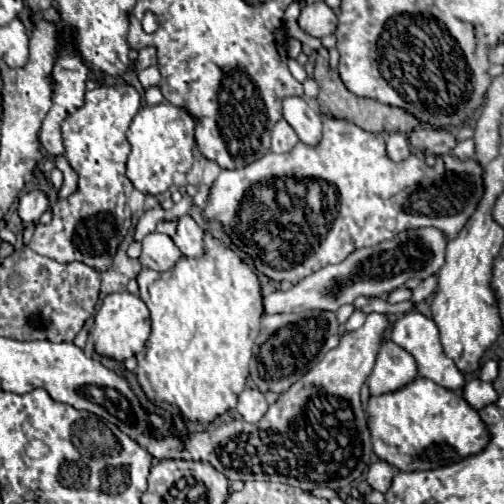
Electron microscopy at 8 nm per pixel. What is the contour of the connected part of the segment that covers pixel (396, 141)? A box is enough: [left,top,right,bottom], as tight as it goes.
[386,132,410,162]

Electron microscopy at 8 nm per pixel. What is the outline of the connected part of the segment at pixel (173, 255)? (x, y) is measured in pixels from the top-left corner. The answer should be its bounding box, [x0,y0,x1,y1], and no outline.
[140,232,182,272]

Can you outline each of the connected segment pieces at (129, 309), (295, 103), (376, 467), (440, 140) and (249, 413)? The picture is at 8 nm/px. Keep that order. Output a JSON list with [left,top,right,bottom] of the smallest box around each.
[[90,292,150,362],[284,98,322,146],[366,460,394,492],[408,126,456,156],[238,388,268,424]]

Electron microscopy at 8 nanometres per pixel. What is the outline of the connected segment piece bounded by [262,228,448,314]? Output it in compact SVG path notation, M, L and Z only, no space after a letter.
M418 228L400 232L394 240L382 242L374 248L354 250L346 260L338 264L328 264L318 272L302 278L288 292L272 292L262 298L264 314L282 314L282 312L304 312L304 310L330 310L336 312L342 304L352 304L358 296L376 298L404 286L410 278L428 278L436 274L444 264L448 240L436 228Z

